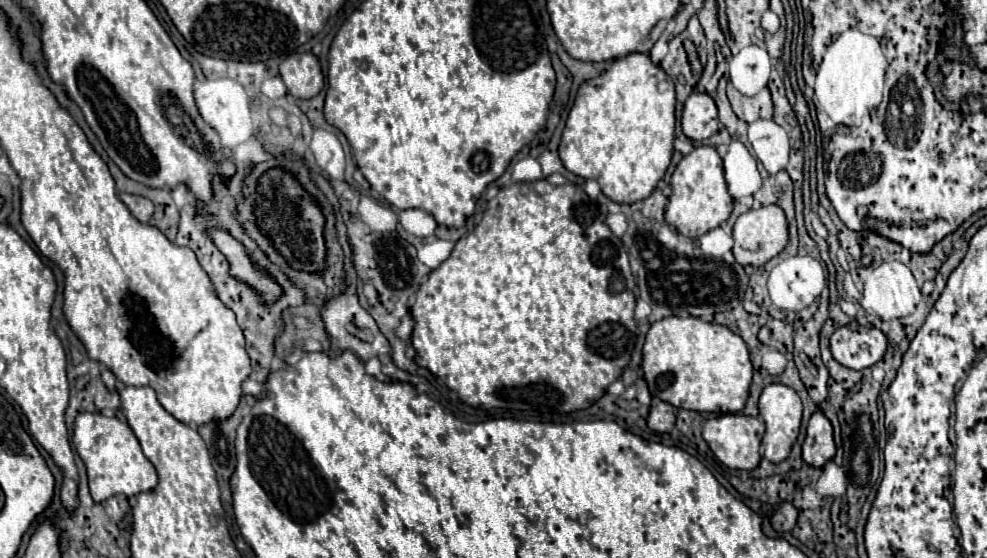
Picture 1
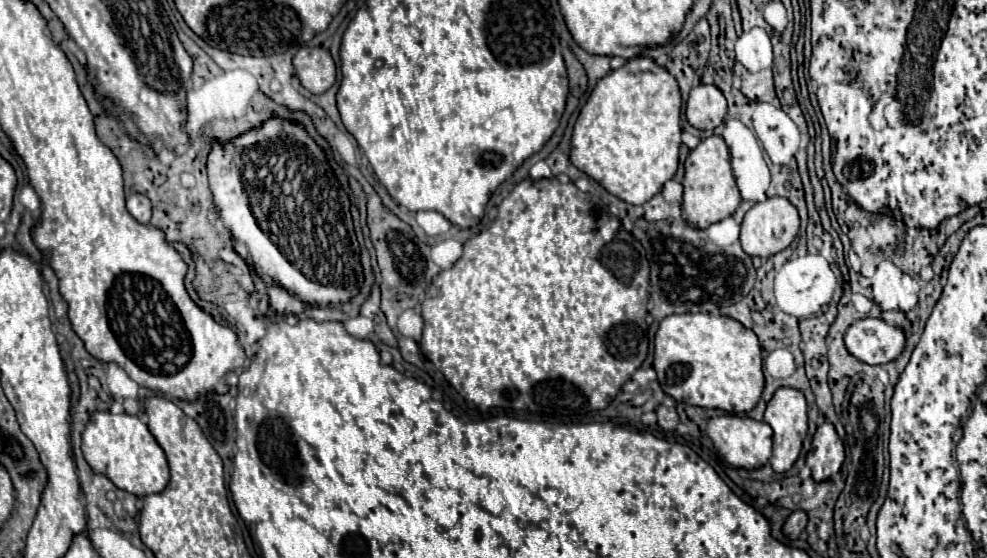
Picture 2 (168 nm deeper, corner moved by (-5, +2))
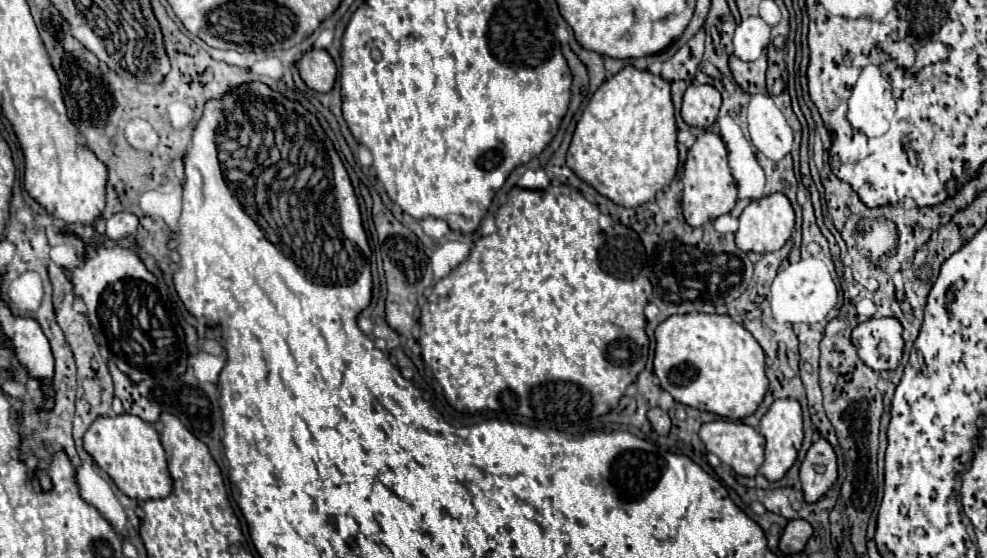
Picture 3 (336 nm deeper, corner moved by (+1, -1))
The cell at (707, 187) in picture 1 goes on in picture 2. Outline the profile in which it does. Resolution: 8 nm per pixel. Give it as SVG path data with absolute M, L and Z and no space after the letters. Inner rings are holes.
M716 135L706 137L700 141L696 149L690 151L684 163L682 185L684 185L682 211L688 223L692 223L698 229L708 229L712 223L718 223L736 211L736 207L740 205L740 193L730 169L730 151L722 137Z

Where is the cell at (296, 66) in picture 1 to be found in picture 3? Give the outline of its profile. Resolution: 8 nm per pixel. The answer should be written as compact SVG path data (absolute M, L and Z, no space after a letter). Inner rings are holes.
M310 50L300 60L300 76L316 92L330 92L336 74L336 64L326 50Z

